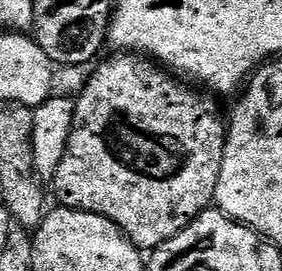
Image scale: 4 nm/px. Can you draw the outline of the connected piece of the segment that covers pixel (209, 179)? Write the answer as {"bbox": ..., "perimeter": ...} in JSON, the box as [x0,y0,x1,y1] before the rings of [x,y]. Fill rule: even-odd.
{"bbox":[51,53,227,253],"perimeter":[[[121,53],[116,57],[118,59],[107,60],[86,81],[81,96],[76,96],[73,105],[73,128],[57,171],[51,177],[51,183],[53,183],[54,193],[57,194],[56,202],[60,206],[95,213],[99,217],[107,217],[142,253],[152,253],[156,247],[163,245],[163,241],[171,241],[171,237],[175,237],[175,233],[187,229],[187,225],[191,225],[191,221],[195,221],[198,215],[210,210],[215,197],[215,185],[219,185],[219,169],[223,165],[227,123],[223,115],[221,119],[220,113],[217,112],[216,101],[218,102],[218,100],[212,94],[194,89],[188,82],[174,77],[166,68],[140,53]]]}

